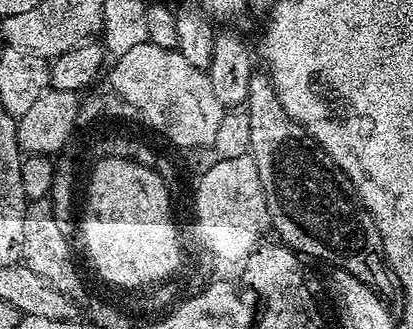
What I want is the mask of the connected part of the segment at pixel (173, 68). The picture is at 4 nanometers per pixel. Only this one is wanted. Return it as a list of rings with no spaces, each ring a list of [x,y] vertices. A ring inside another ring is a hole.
[[[149,42],[133,47],[115,63],[108,84],[119,99],[137,108],[140,120],[157,128],[180,150],[212,146],[226,110],[214,95],[205,69],[190,66],[177,49],[162,49]]]

